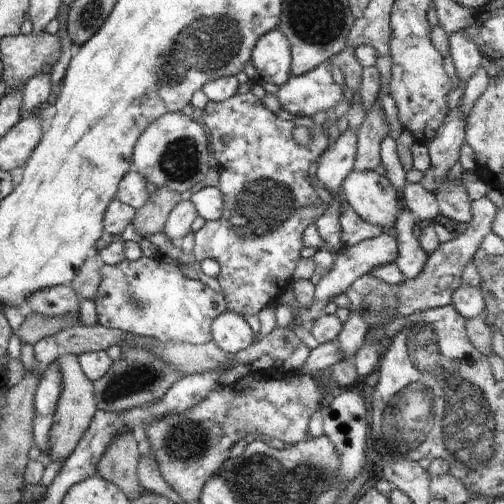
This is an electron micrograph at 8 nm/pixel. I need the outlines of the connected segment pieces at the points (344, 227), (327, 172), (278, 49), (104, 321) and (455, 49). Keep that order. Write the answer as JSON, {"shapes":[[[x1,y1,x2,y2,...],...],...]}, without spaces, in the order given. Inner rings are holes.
{"shapes":[[[339,204,339,230,341,234,339,236,339,244,343,248,349,248,362,240,369,240,375,238,383,232,383,228,380,226,373,226,368,222,363,222,351,208,349,204]],[[345,130,318,156,315,178,331,194,337,195,339,184,353,169,356,154,356,131]],[[280,30,266,32,254,44,251,65,264,82,283,84,291,76,290,64,289,43]],[[143,256,141,260,125,259,115,266,102,264,103,280,94,302,98,316,97,322,112,329,121,329,127,334,146,336,161,342,179,341,189,344,205,344,213,339,213,322,225,310,225,298,215,294,211,287,203,286,199,279,188,277,179,264,164,262,161,256]],[[463,29,448,35,448,49,462,87,479,68,482,56]]]}

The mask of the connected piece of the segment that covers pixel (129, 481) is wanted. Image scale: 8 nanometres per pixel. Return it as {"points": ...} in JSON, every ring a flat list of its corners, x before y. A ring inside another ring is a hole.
{"points":[[134,432,118,436,107,448,98,466,98,474,122,488,132,501,139,500,139,496,147,492,137,478,137,466,141,457,137,450,139,437,140,435]]}

